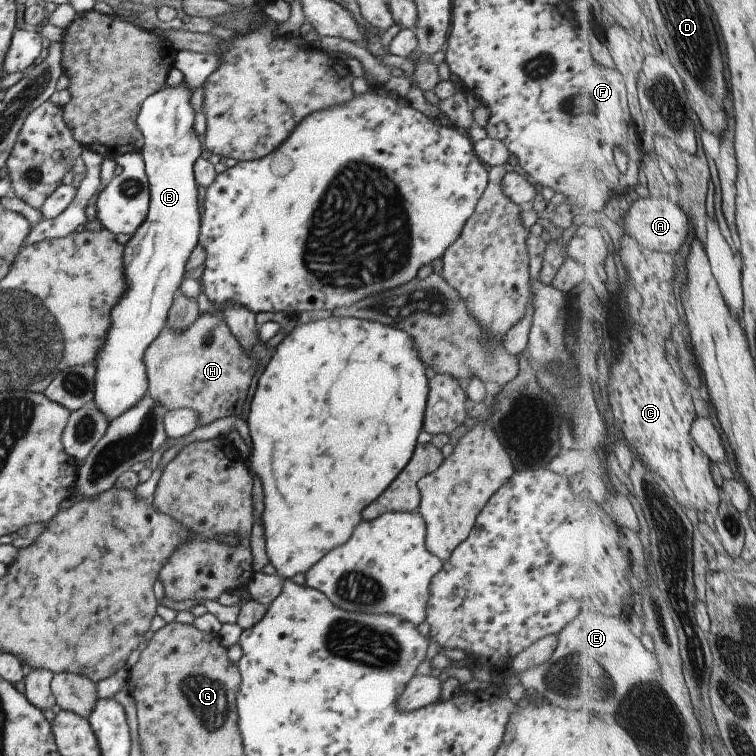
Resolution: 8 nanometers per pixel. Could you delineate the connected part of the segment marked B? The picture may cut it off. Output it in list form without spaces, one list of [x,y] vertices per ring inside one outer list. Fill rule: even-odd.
[[[185,82],[177,86],[163,86],[155,94],[149,94],[141,103],[135,126],[143,136],[143,146],[140,153],[144,164],[145,176],[148,180],[148,211],[145,220],[130,236],[123,248],[123,278],[127,282],[123,296],[115,302],[109,312],[111,326],[103,338],[101,348],[95,356],[95,376],[93,380],[92,401],[97,410],[105,416],[107,424],[131,408],[147,391],[147,372],[143,366],[143,352],[147,346],[159,336],[167,324],[169,308],[173,304],[173,296],[179,291],[179,284],[183,280],[185,270],[183,266],[188,260],[191,251],[197,246],[199,236],[199,213],[197,206],[197,189],[193,164],[199,158],[199,141],[193,129],[193,108],[189,104],[189,88]]]

